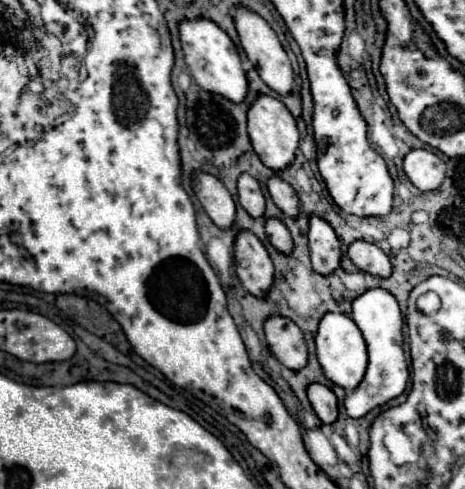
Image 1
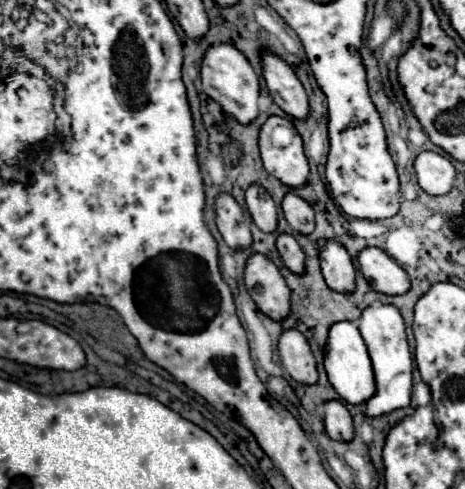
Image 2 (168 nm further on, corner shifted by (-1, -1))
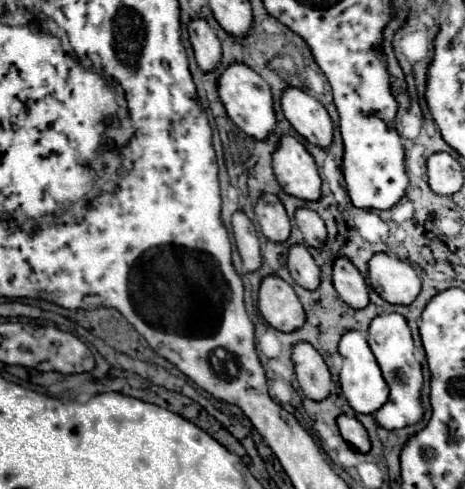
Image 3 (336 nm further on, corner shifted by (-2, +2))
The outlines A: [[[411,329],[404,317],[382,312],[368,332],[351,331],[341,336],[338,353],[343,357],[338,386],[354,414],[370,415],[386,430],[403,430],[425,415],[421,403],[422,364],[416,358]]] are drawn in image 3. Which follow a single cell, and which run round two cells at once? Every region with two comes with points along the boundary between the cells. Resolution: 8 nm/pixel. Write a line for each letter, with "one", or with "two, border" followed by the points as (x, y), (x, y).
A: two, border (366, 332), (366, 341), (389, 389), (388, 399), (372, 416)

